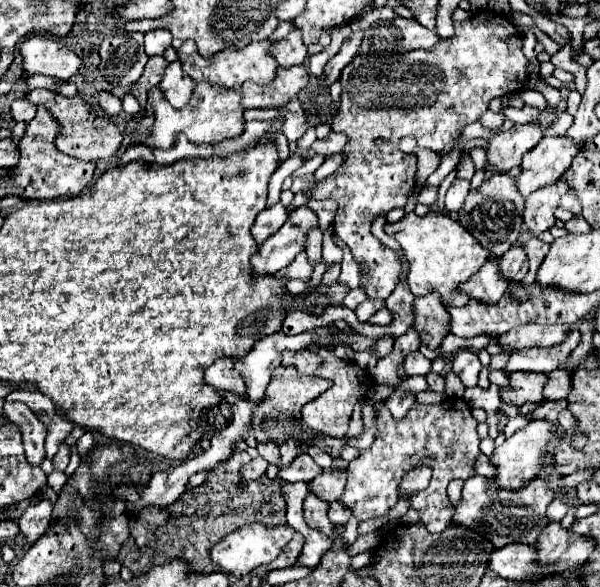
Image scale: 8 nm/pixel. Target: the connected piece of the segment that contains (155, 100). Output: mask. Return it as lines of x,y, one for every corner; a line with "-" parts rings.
199,83
189,105
185,105
185,109
173,109
169,105
169,101
165,101
161,89
151,89
149,91
149,101
147,101
147,109
155,113
155,123
153,123
153,135
145,139
147,147
153,149
171,149
173,147
173,139
177,133
185,133
187,139
191,143
219,143
223,139
229,137
239,137
243,133
243,105
241,105
241,97
243,93
237,89
227,89
227,87
213,87
213,85
205,85

